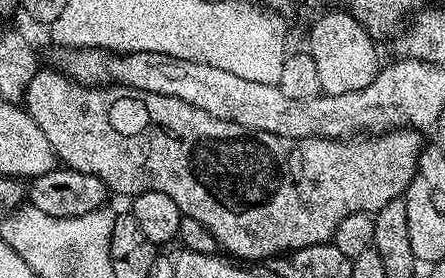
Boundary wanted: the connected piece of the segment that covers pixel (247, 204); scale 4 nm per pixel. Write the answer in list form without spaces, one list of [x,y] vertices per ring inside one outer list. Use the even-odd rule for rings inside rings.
[[[57,69],[49,70],[43,70],[40,77],[31,81],[28,95],[34,100],[28,104],[28,110],[40,129],[40,133],[44,133],[44,137],[48,137],[48,145],[58,156],[59,164],[65,165],[71,171],[100,177],[100,181],[104,181],[111,192],[119,191],[120,194],[127,195],[127,197],[143,195],[149,191],[164,193],[166,196],[172,197],[172,201],[176,201],[176,205],[180,205],[183,216],[187,220],[195,219],[199,223],[195,224],[208,235],[210,231],[211,237],[223,247],[221,250],[223,252],[231,251],[231,253],[226,253],[238,261],[254,261],[250,259],[267,259],[270,261],[275,257],[282,257],[300,249],[329,244],[333,240],[336,226],[340,225],[340,221],[344,217],[361,211],[377,213],[380,209],[384,209],[384,205],[388,205],[388,201],[403,198],[406,194],[406,187],[412,181],[414,171],[418,167],[418,158],[422,156],[424,150],[423,132],[418,129],[390,129],[385,133],[374,133],[369,137],[354,137],[349,141],[326,139],[318,136],[300,139],[282,137],[276,133],[245,131],[240,125],[236,125],[232,121],[212,117],[208,113],[188,105],[188,101],[180,101],[176,97],[164,97],[160,93],[148,93],[135,87],[119,87],[117,85],[85,87],[83,83],[75,83],[70,76],[62,74]]]

